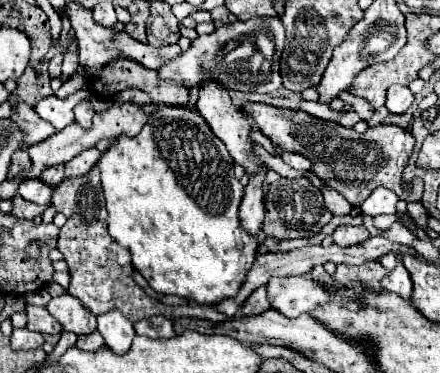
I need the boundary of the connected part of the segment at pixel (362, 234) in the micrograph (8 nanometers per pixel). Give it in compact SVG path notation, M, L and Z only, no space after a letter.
M341 225L333 231L333 239L339 247L349 247L349 245L357 245L359 241L367 239L367 231L363 227L347 227Z

